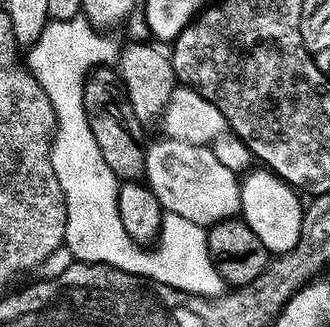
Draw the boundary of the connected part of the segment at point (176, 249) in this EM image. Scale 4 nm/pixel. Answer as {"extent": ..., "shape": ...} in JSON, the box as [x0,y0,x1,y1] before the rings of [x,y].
{"extent":[25,16,224,297],"shape":[[[83,16],[71,20],[51,21],[43,29],[41,35],[28,48],[25,63],[37,79],[42,90],[48,95],[53,105],[55,117],[55,136],[51,143],[51,162],[62,193],[66,199],[66,239],[64,246],[71,251],[74,260],[93,262],[95,264],[117,267],[122,274],[137,274],[147,280],[156,281],[162,285],[171,285],[185,293],[196,293],[198,297],[218,297],[224,292],[223,276],[215,269],[207,250],[207,232],[204,226],[184,219],[181,215],[165,211],[162,226],[155,244],[150,248],[136,244],[135,240],[122,226],[119,208],[117,207],[117,191],[121,181],[114,175],[101,155],[100,147],[89,128],[84,109],[84,83],[94,68],[114,64],[121,52],[120,42],[113,35],[101,32]]]}

